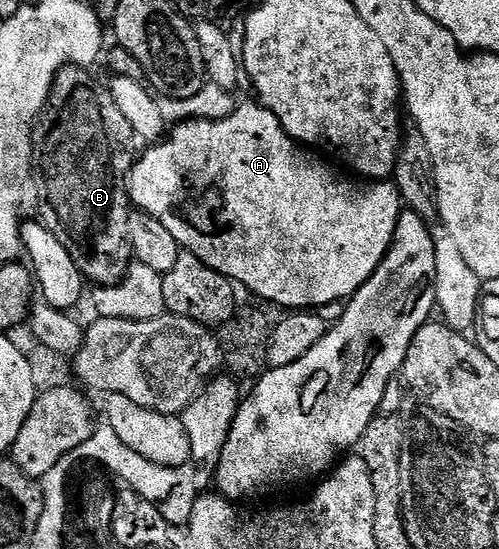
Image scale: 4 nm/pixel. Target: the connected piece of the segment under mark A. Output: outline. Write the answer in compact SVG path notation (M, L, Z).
M261 102L254 104L239 103L234 111L228 116L221 116L218 120L207 120L205 118L190 118L185 122L178 122L178 125L169 129L168 135L149 145L146 153L139 155L135 159L134 167L131 168L128 177L128 191L131 205L139 212L152 214L172 238L176 238L179 249L191 252L200 262L212 266L220 274L224 274L235 285L247 288L250 292L256 292L262 300L272 300L279 304L282 310L317 310L326 303L337 300L349 301L354 293L372 278L372 274L380 266L380 262L385 258L386 252L390 249L390 243L396 230L396 222L400 214L404 211L401 196L397 187L390 182L359 182L349 175L341 176L333 163L325 164L322 160L317 160L303 145L292 137L287 136L282 129L282 123L268 110Z

